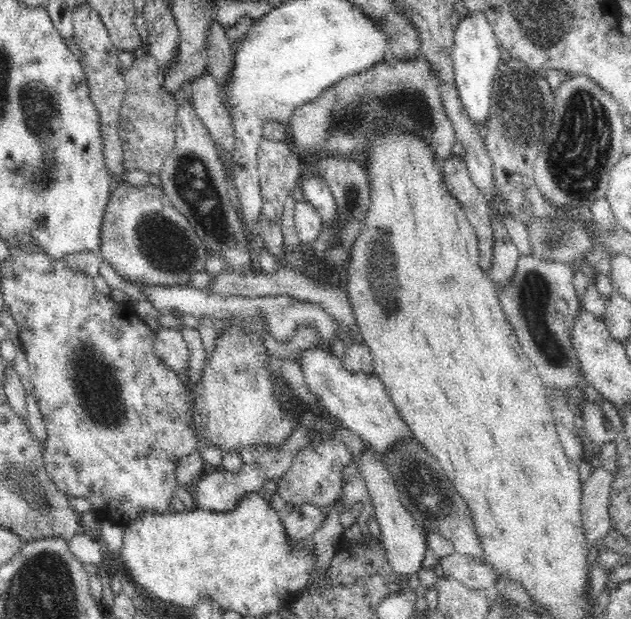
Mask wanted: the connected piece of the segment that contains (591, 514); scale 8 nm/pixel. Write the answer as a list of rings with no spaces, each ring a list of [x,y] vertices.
[[[603,467],[595,469],[588,477],[582,492],[582,521],[585,524],[586,539],[589,547],[594,548],[596,541],[610,531],[610,493],[615,474]]]

